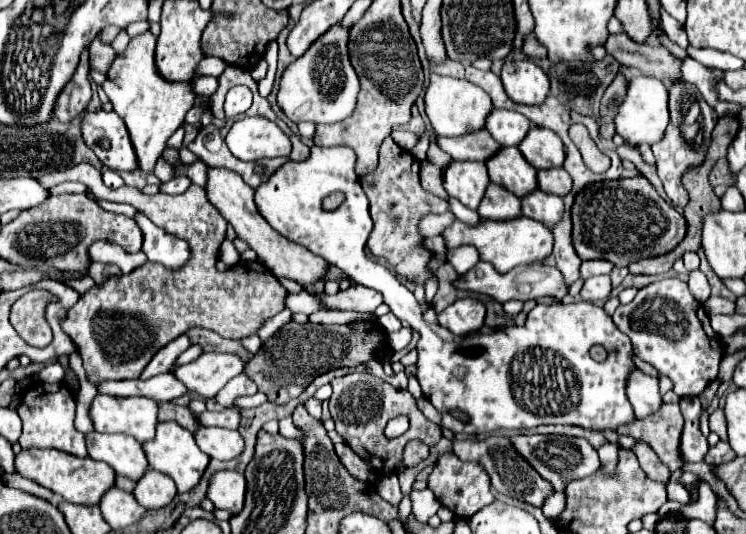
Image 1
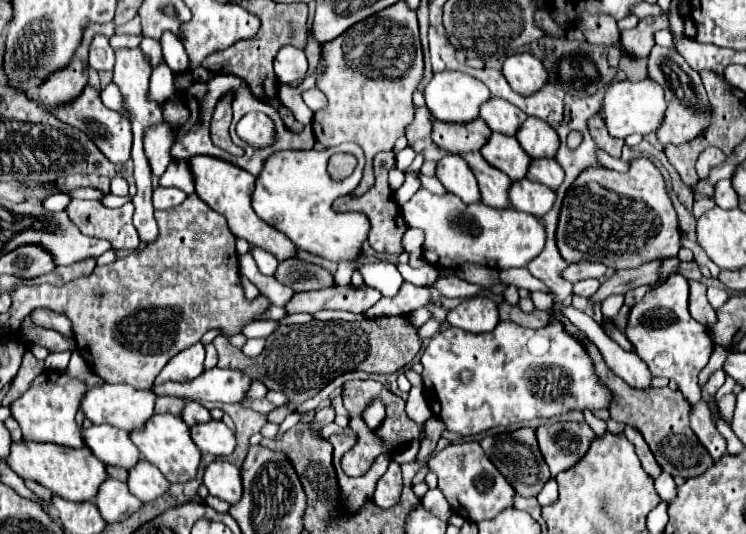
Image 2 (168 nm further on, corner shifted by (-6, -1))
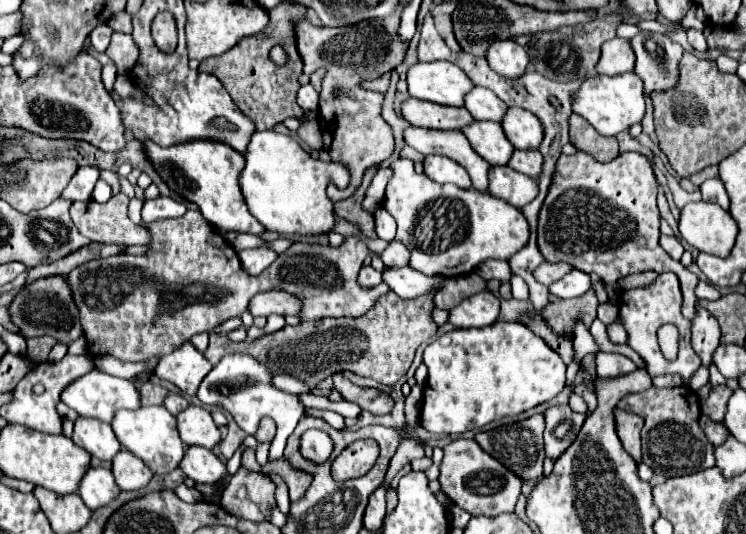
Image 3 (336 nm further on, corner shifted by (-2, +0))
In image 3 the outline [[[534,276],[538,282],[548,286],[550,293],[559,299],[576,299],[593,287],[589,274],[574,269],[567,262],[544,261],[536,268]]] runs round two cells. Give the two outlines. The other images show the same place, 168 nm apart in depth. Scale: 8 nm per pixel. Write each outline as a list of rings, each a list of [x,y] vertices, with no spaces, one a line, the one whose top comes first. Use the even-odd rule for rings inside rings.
[[[544,261],[543,264],[540,264],[540,267],[536,268],[534,276],[538,282],[550,287],[551,284],[556,283],[557,280],[573,271],[574,268],[567,262],[550,263]]]
[[[574,269],[567,276],[563,276],[556,283],[551,284],[549,291],[559,299],[576,299],[586,294],[590,287],[593,287],[593,283],[589,274]]]

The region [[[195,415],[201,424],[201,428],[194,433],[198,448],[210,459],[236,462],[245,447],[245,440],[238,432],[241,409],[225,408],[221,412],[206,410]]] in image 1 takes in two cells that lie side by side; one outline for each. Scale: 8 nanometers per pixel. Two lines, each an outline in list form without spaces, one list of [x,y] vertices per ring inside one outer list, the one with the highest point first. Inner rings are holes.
[[[225,408],[221,412],[206,410],[195,415],[201,427],[220,427],[238,430],[241,421],[241,409],[239,408]]]
[[[201,427],[194,433],[196,445],[207,456],[218,461],[236,462],[244,452],[245,440],[238,430],[220,427]]]

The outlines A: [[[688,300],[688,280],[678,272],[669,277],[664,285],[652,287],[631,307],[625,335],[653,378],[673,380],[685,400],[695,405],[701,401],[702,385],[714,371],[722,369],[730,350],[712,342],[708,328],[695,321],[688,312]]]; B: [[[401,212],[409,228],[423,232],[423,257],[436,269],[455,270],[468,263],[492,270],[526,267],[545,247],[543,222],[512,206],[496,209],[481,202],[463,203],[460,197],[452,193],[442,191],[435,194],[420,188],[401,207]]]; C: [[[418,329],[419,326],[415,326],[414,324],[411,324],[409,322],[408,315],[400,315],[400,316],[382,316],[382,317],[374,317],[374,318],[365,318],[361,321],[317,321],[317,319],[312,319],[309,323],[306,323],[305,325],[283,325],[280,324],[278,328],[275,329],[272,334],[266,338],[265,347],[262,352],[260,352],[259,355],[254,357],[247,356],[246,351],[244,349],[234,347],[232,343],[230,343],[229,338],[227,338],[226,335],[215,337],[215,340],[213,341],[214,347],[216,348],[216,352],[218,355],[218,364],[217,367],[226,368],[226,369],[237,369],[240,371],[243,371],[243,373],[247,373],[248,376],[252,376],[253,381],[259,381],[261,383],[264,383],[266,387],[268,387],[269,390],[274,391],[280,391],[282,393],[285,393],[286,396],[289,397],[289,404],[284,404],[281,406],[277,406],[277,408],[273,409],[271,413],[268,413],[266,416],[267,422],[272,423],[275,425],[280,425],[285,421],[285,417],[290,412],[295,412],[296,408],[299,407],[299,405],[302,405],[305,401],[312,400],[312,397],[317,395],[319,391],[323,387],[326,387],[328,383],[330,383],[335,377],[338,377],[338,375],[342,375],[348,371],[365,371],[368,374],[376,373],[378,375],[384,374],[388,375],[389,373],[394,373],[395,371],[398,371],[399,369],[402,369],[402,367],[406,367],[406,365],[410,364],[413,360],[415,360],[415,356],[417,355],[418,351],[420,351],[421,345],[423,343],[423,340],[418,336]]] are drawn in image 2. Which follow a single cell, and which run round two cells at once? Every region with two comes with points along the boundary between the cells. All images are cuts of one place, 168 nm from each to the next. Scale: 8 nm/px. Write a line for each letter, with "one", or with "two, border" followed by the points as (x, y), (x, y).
A: two, border (715, 344), (706, 364), (697, 374), (697, 382), (701, 386)
B: one
C: one

